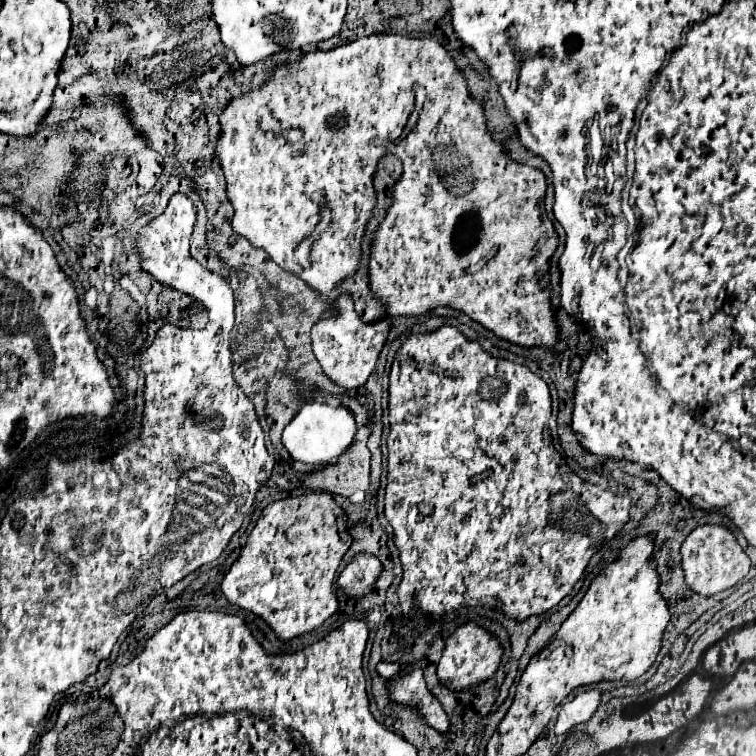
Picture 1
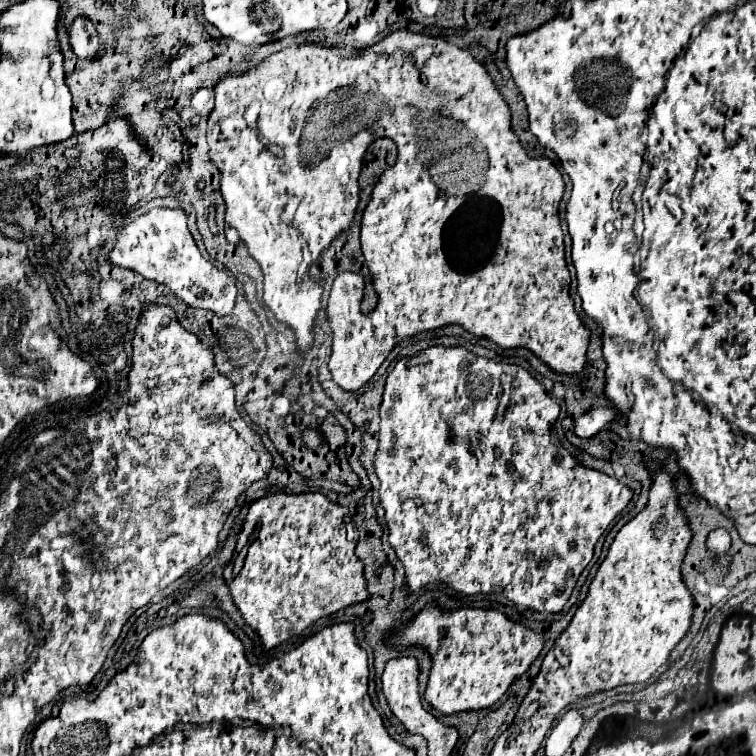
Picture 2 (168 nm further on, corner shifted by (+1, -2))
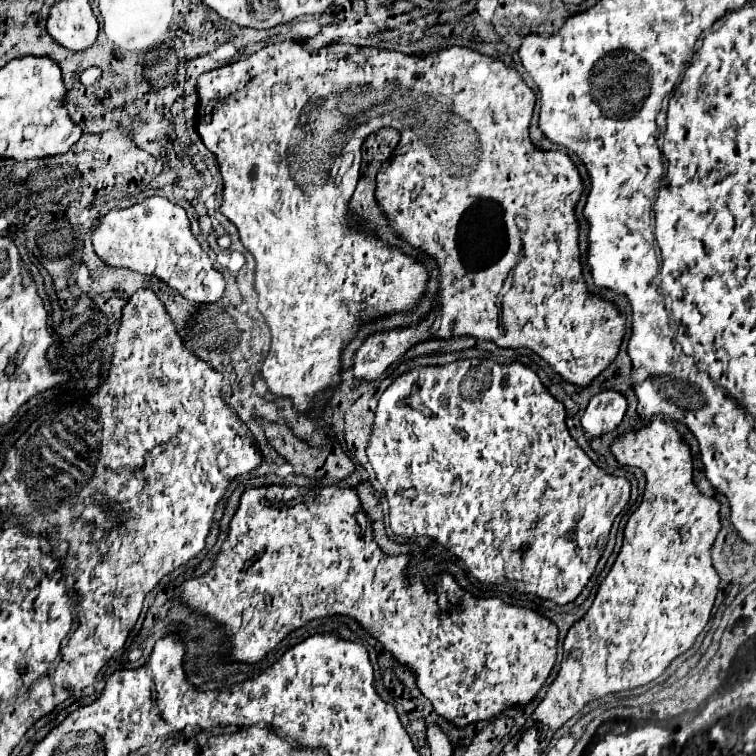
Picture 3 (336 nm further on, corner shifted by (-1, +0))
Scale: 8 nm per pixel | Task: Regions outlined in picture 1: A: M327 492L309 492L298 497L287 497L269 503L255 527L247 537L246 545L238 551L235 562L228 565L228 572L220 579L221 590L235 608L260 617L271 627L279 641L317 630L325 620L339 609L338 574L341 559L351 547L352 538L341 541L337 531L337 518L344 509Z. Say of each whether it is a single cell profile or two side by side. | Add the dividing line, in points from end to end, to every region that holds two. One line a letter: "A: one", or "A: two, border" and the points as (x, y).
A: one

